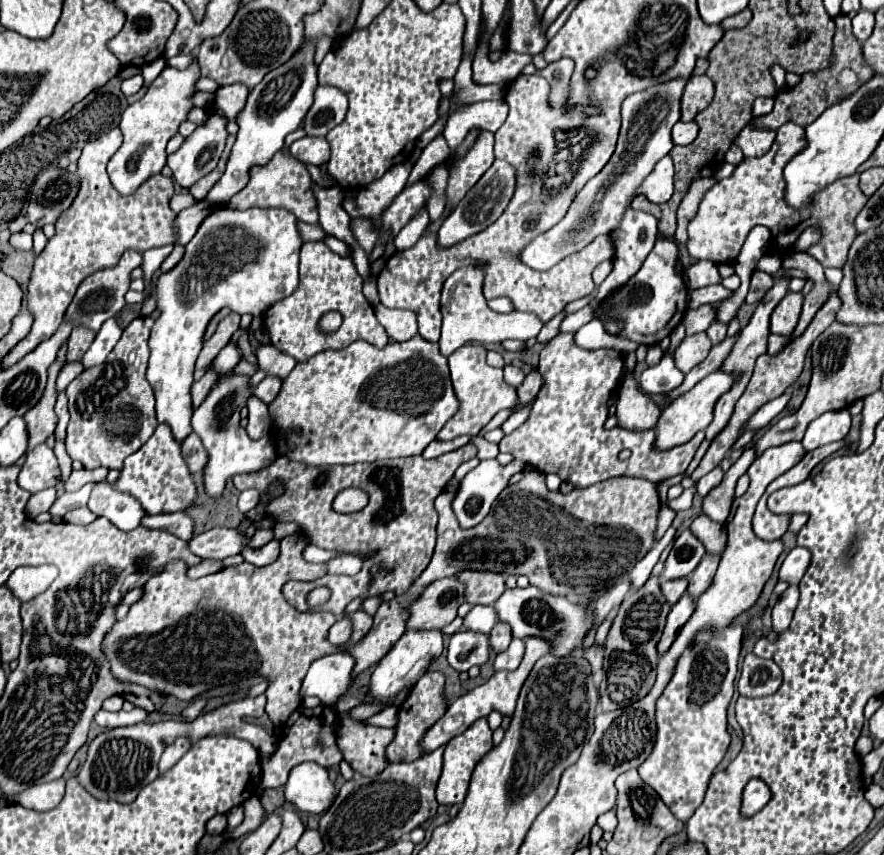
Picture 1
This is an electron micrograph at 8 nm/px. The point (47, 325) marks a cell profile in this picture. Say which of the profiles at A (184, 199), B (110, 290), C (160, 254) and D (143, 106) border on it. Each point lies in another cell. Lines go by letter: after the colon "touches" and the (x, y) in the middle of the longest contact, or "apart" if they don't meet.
A: touches (169, 205)
B: touches (98, 270)
C: touches (158, 246)
D: touches (109, 177)

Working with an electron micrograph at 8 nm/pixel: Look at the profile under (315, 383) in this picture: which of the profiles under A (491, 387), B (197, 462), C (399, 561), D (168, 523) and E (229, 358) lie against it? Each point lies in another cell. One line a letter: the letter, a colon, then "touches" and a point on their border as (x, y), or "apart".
A: touches (455, 411)
B: apart
C: touches (361, 461)
D: apart
E: apart

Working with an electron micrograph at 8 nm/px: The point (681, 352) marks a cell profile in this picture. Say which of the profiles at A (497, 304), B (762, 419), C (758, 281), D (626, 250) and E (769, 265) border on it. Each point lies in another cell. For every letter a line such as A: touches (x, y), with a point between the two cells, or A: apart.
A: apart
B: apart
C: apart
D: apart
E: apart

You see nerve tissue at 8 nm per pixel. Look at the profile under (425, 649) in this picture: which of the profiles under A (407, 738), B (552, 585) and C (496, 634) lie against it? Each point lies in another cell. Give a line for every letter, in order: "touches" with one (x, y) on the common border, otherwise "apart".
A: touches (420, 676)
B: touches (390, 648)
C: apart

